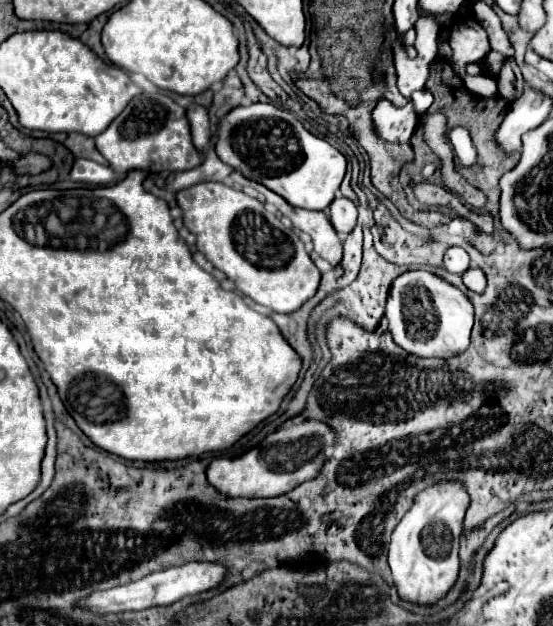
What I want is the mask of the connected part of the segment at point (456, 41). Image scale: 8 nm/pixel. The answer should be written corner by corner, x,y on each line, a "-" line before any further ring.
475,19
453,21
449,45
453,49
453,55
449,61
459,79
467,75
465,69
469,63
479,63
491,51
489,37

